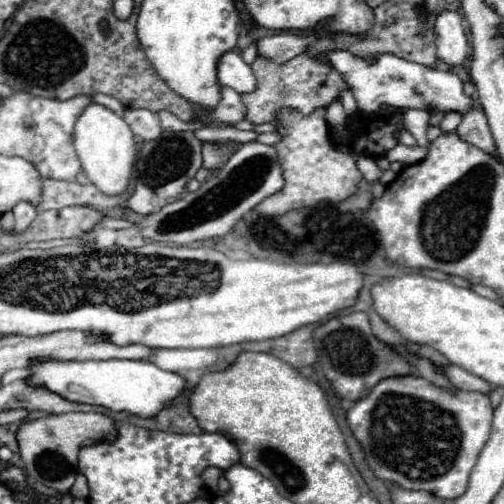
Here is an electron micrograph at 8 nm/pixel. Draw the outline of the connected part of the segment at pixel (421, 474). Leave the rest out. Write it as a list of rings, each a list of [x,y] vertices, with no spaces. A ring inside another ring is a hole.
[[[420,375],[388,377],[372,387],[372,391],[358,399],[346,413],[354,437],[360,441],[370,469],[384,481],[392,481],[402,489],[430,491],[442,499],[456,499],[468,487],[468,477],[476,459],[490,437],[492,405],[490,395],[478,391],[450,393],[432,385]]]

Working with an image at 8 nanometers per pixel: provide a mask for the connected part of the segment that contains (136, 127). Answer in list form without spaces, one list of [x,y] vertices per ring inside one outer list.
[[[128,107],[124,111],[124,121],[130,125],[132,133],[142,141],[152,141],[152,139],[162,135],[158,113],[152,113],[148,109],[132,109],[132,107]]]

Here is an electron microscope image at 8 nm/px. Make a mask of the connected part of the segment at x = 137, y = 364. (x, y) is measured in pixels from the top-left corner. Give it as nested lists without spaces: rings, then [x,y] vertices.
[[[46,361],[32,365],[32,385],[44,385],[68,401],[102,405],[110,411],[126,411],[140,417],[152,417],[184,389],[184,379],[162,371],[150,361]]]

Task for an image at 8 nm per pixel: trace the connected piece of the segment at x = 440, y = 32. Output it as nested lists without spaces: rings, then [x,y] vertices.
[[[444,9],[434,23],[436,55],[448,65],[462,65],[470,51],[464,35],[464,27],[460,23],[462,23],[460,13],[448,9]]]

